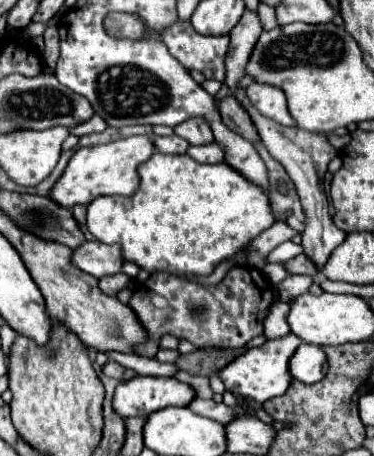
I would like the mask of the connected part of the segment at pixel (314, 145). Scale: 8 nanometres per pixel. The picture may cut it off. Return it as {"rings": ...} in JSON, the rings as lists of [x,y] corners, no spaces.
{"rings":[[[237,91],[237,99],[249,111],[255,127],[259,129],[261,141],[267,147],[267,151],[271,153],[271,157],[277,159],[285,167],[285,171],[289,173],[289,177],[291,177],[291,181],[301,197],[305,215],[307,215],[307,227],[303,231],[305,255],[309,255],[321,267],[329,259],[331,251],[335,247],[339,247],[347,237],[347,233],[337,229],[329,217],[327,197],[325,197],[325,189],[323,189],[323,175],[327,173],[327,165],[337,155],[337,151],[333,149],[333,145],[329,143],[329,139],[323,133],[309,133],[309,131],[303,131],[299,127],[285,127],[285,125],[279,125],[279,123],[263,117],[261,113],[255,113],[255,109],[251,109],[251,103],[245,97],[245,91]]]}

